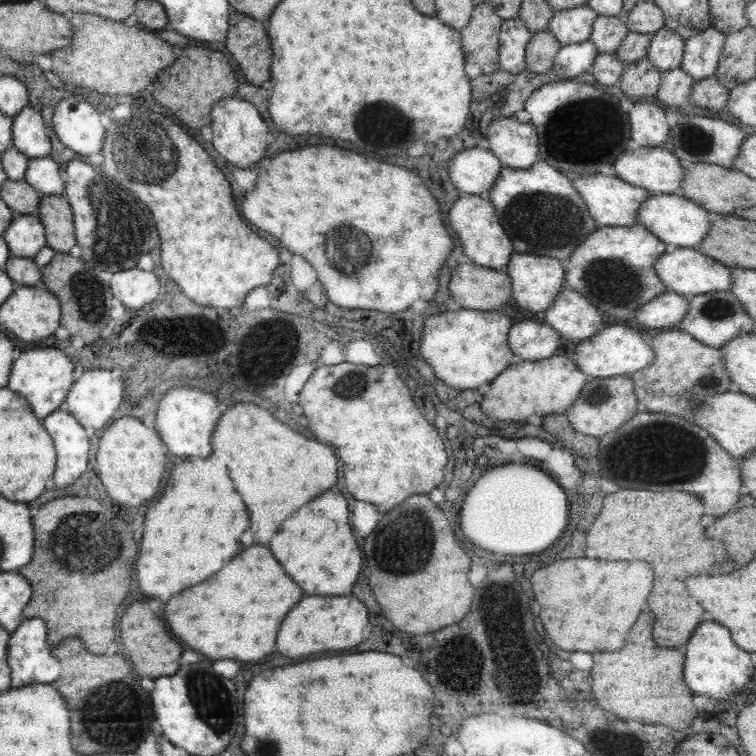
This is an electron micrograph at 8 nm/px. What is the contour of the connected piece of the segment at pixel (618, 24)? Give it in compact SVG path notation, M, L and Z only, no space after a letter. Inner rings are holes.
M597 16L593 21L589 40L597 53L613 53L627 32L620 17Z

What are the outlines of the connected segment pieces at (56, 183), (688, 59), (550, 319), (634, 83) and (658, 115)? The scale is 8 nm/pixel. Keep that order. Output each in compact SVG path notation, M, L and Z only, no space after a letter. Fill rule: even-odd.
M49 156L29 158L23 180L40 195L58 196L64 193L64 182L59 176L57 163Z
M713 27L684 39L680 68L694 80L710 77L716 71L726 35Z
M561 287L543 316L543 323L575 344L601 329L601 316L585 297L575 290Z
M645 58L626 64L617 84L621 84L619 90L627 96L656 96L661 75Z
M635 104L629 110L629 124L631 140L639 146L653 148L669 137L669 125L657 104Z

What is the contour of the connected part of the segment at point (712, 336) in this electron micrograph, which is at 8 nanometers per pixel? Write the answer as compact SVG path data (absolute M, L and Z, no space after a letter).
M729 290L690 295L687 300L689 302L687 313L683 315L683 319L679 321L675 328L689 334L697 342L719 349L731 338L752 333L753 318L749 318L749 314L745 314L741 302L737 302L737 298Z

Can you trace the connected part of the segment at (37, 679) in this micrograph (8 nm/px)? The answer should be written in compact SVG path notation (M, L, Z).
M25 618L15 627L7 641L7 664L11 674L11 689L35 684L52 684L61 674L59 662L51 655L52 647L48 645L45 624L39 618Z

